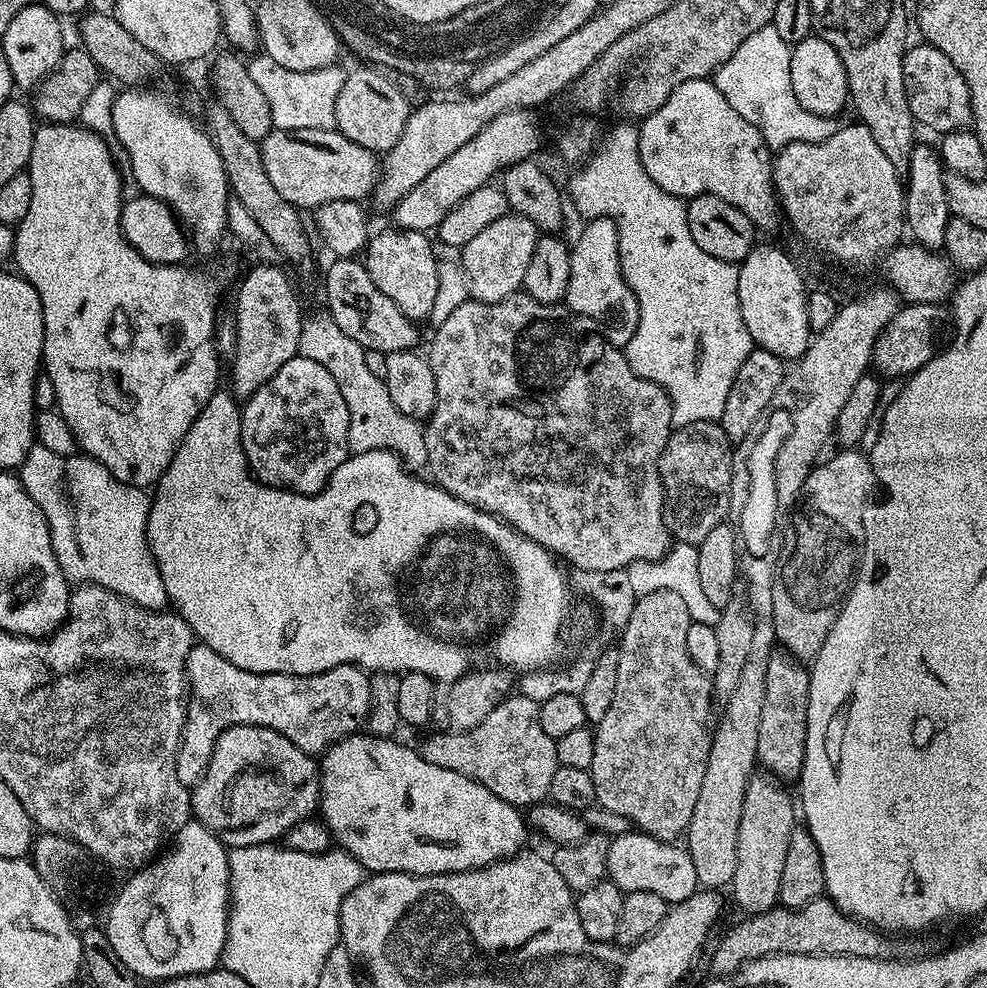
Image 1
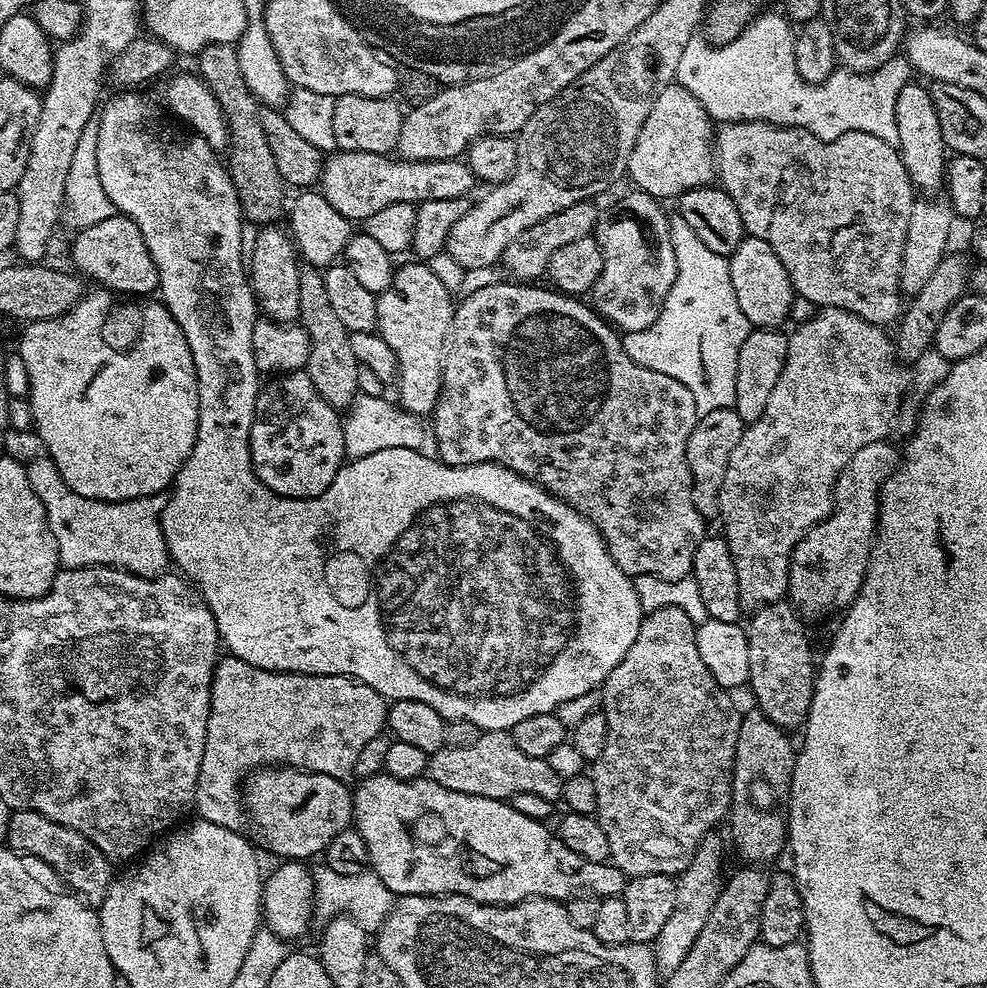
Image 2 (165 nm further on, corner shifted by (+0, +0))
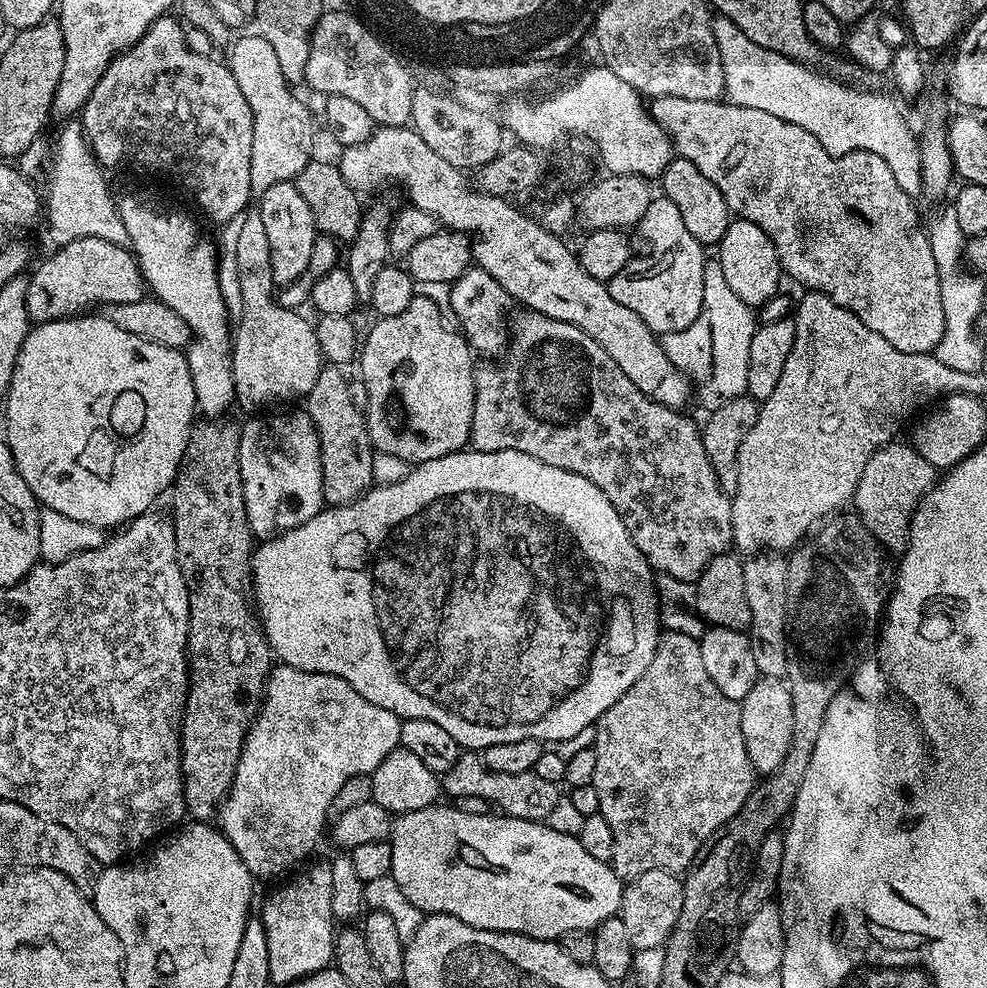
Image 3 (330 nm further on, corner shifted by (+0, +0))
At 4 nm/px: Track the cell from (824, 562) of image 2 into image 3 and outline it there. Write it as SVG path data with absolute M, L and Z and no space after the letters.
M911 443L886 444L873 454L862 470L862 478L856 487L855 511L864 525L876 535L876 541L885 546L908 543L908 527L920 498L931 490L938 479L938 470L918 454Z

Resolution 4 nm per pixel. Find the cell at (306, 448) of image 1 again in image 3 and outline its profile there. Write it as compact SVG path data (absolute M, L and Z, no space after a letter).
M307 411L276 412L273 416L256 416L240 424L238 462L242 474L242 494L246 502L246 518L253 537L271 538L280 533L310 522L325 507L322 486L322 454L316 427Z

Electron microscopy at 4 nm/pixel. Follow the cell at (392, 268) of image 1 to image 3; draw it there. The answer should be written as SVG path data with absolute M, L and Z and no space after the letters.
M417 294L413 296L410 306L406 306L406 310L402 310L402 314L394 314L393 316L381 316L375 321L377 324L368 332L368 337L363 337L362 347L358 352L358 365L360 364L359 379L366 382L366 410L364 415L368 421L368 436L372 440L372 447L376 452L385 452L386 454L394 454L394 458L402 458L410 466L425 464L434 458L442 458L448 456L452 452L459 452L468 444L468 435L470 434L470 426L474 416L474 353L468 347L467 340L463 335L451 332L444 325L444 320L440 317L440 308L428 296Z

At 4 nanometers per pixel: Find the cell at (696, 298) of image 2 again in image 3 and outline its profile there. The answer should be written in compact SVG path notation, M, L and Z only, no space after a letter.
M712 258L704 265L702 310L686 330L665 332L662 336L664 353L680 372L692 382L695 399L704 410L711 410L745 395L748 390L746 370L750 366L750 338L754 338L758 316L753 308L726 282L719 259Z

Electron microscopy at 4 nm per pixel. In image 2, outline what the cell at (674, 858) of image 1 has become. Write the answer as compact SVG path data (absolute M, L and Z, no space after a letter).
M383 770L376 776L361 779L355 785L352 794L352 818L356 831L362 834L368 847L368 862L371 871L376 872L378 878L382 878L382 882L386 882L386 886L396 898L402 896L465 896L479 904L517 904L523 900L530 900L534 896L540 896L544 900L567 902L587 892L597 898L620 896L626 883L624 872L618 870L615 864L590 862L586 858L574 854L574 850L570 850L570 846L563 844L555 831L548 832L549 825L547 823L520 814L518 810L512 808L509 801L460 794L458 790L446 790L446 786L438 786L438 782L427 778L399 780L394 776L389 776Z

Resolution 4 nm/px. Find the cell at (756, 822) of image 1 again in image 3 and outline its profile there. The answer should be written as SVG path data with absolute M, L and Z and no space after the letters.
M761 676L757 680L756 685L750 689L750 694L746 694L744 700L739 701L740 713L742 714L742 739L746 741L746 754L750 754L750 762L753 768L756 769L757 773L767 774L778 770L778 766L782 766L782 758L786 758L786 750L790 746L790 734L794 734L794 702L790 698L790 690L788 689L787 683L783 679L774 676Z

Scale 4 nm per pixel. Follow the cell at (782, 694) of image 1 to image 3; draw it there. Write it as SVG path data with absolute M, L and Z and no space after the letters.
M752 554L747 559L743 561L744 573L742 574L742 582L746 585L746 602L750 602L750 622L746 629L750 650L754 653L754 662L758 666L761 676L780 678L788 670L788 663L786 662L786 646L788 645L788 631L786 630L786 574L788 573L788 561L780 554Z

